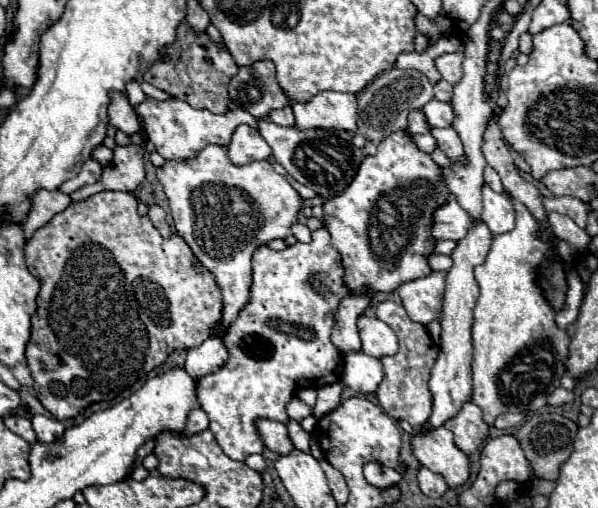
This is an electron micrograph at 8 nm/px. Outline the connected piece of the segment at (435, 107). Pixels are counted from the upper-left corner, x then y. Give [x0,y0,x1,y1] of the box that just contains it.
[422,101,454,127]

